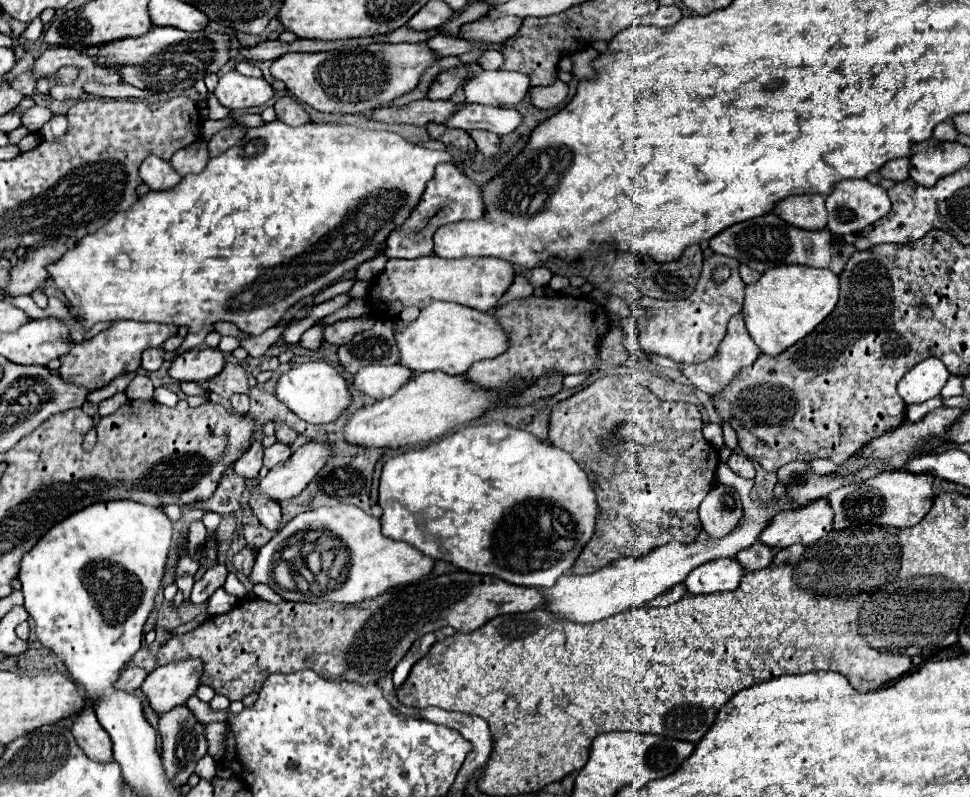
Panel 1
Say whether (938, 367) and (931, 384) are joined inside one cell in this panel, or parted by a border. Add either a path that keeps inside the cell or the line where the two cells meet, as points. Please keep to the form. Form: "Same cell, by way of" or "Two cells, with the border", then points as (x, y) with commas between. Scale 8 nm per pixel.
Same cell, by way of (929, 377)

